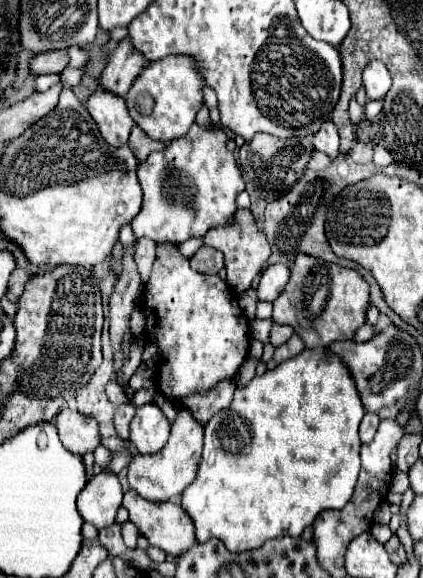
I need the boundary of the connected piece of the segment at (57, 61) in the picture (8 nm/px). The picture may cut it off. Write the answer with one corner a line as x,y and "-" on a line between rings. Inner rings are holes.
53,50
53,52
43,52
35,56
29,64
29,72
33,76
41,74
57,74
67,68
67,52
65,50

